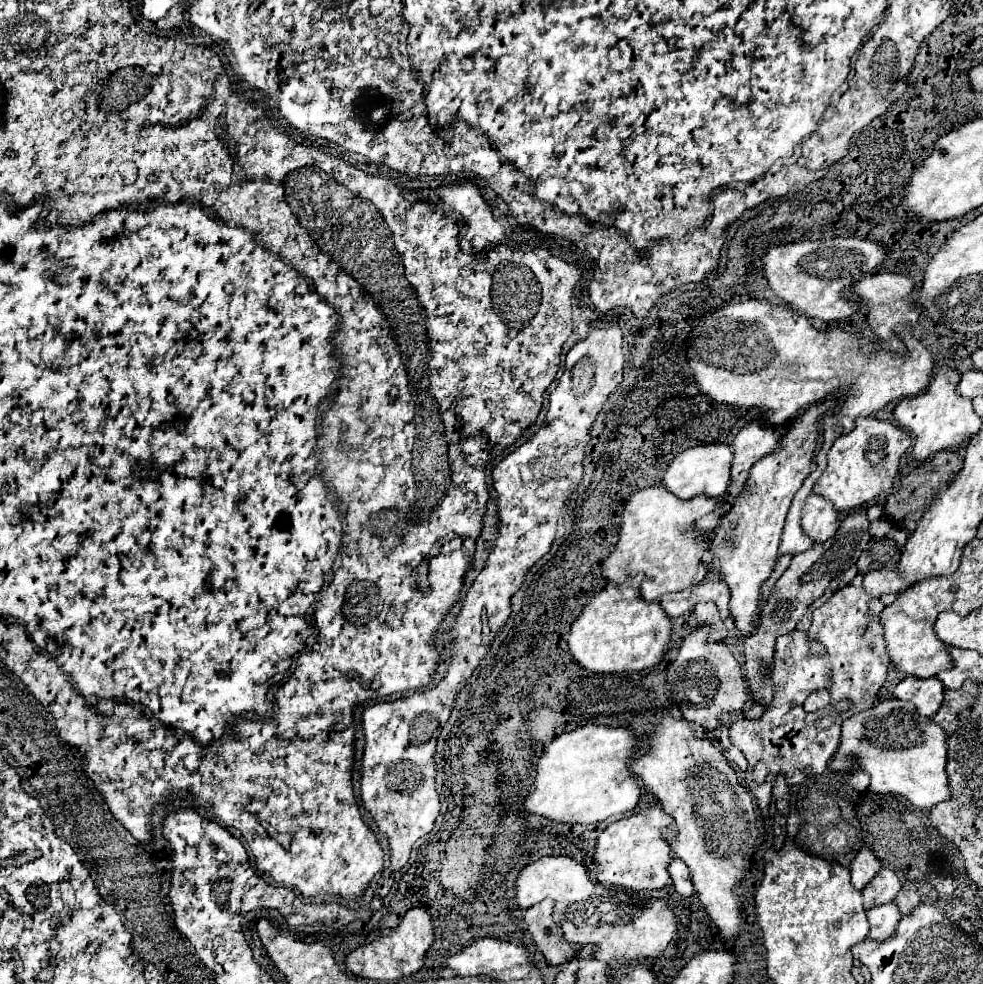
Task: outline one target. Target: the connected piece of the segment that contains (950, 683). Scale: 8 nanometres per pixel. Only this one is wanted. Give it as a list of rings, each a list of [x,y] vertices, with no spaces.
[[[951,648],[951,656],[955,660],[955,666],[951,670],[943,670],[937,674],[937,678],[945,684],[947,690],[957,690],[963,686],[963,650]]]

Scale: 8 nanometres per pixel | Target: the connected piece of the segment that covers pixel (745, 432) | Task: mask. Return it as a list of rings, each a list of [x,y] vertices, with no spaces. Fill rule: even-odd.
[[[759,420],[747,424],[745,428],[741,428],[741,432],[737,434],[733,448],[735,448],[735,458],[733,458],[733,482],[729,492],[725,494],[725,502],[733,502],[747,486],[747,478],[749,478],[749,470],[751,466],[761,460],[763,456],[779,450],[781,446],[781,434],[773,428],[763,426]]]

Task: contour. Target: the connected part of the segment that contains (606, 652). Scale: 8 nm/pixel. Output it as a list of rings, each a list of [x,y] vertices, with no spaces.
[[[643,574],[619,586],[607,586],[599,592],[575,620],[569,632],[569,650],[573,658],[591,672],[637,672],[659,664],[669,648],[673,626],[661,604],[643,600],[639,588]]]

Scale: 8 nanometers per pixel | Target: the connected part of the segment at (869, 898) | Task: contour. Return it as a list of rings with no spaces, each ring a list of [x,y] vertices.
[[[891,870],[879,872],[879,876],[863,890],[865,910],[893,902],[895,896],[899,894],[899,890],[901,890],[901,882],[895,872],[891,872]]]

